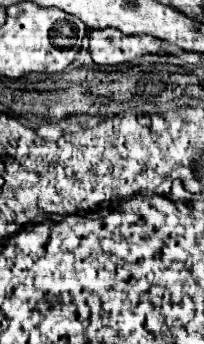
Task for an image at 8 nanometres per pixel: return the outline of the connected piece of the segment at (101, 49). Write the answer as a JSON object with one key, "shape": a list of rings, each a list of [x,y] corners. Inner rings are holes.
{"shape":[[[98,28],[90,30],[90,54],[100,66],[114,66],[142,54],[170,54],[170,50],[152,36],[124,36],[116,28]]]}

